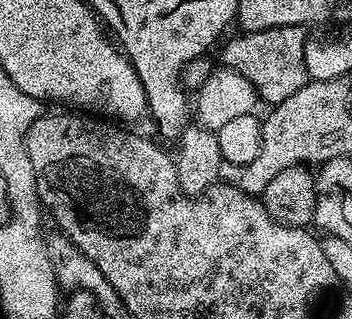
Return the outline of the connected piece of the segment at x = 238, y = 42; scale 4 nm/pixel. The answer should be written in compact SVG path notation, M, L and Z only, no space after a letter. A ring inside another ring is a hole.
M278 26L261 32L248 30L236 33L236 38L228 37L222 43L222 65L228 70L241 72L245 80L255 85L256 95L262 101L264 98L268 107L276 106L281 104L281 100L289 100L297 88L309 81L305 68L305 44L309 38L303 34L306 33L301 26Z

